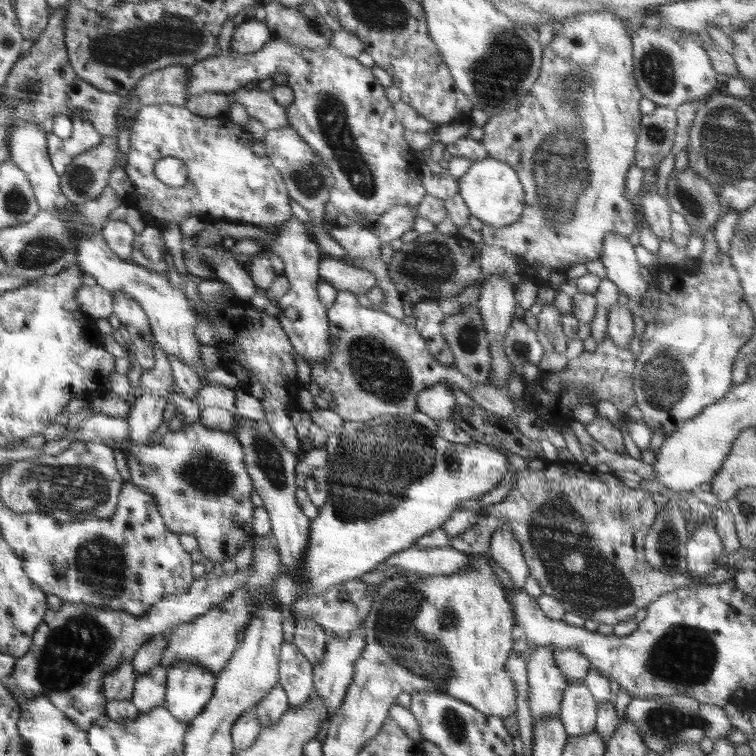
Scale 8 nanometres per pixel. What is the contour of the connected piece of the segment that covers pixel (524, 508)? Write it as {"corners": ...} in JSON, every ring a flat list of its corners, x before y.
{"corners":[[579,460,559,461,553,462,552,465,538,471,518,471,517,478,513,482,511,491,498,503,493,504,489,508,487,515,482,515,477,518,477,522,470,528,461,531,460,534,450,537,450,543,448,547,458,550,458,552,464,552,468,554,489,554,489,545,492,535,503,526,509,526,509,529,513,532,515,539,520,543,522,548,523,557,525,563,528,565,529,574,532,575,540,585,544,597,550,597,556,599,563,607,565,612,576,613,580,618,584,620,594,620,598,624,608,624,608,626,614,626,619,622,624,622,633,618,640,609,645,609,648,605,651,605,657,598,660,598,664,593,671,590,687,587,690,585,696,585,698,583,704,583,701,579,695,577,695,581,692,581,688,577,687,573,676,574,664,574,655,568,652,568,646,561,644,555,644,537,651,528,655,521,660,502,652,496,648,495,643,489,635,487,626,481,621,480,613,472,604,468,594,467]]}

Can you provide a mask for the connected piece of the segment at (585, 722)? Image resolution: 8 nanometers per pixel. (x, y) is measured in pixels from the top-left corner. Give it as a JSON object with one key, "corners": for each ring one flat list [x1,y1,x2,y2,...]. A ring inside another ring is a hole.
{"corners":[[575,680,565,688,559,717,567,735,581,736,595,730,597,704,583,680]]}

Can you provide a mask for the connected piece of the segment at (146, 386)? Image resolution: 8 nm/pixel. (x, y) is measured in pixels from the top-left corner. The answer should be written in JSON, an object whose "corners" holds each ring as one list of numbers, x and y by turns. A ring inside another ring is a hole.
{"corners":[[154,341,155,363,150,370,144,371,140,377,140,384,144,392,171,396,174,386,173,372,166,353]]}

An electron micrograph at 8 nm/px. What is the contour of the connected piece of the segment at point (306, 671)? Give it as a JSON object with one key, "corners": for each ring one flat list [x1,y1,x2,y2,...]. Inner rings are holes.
{"corners":[[293,642,282,643,280,650,279,683,287,694,289,708,296,708,314,694,314,666]]}

